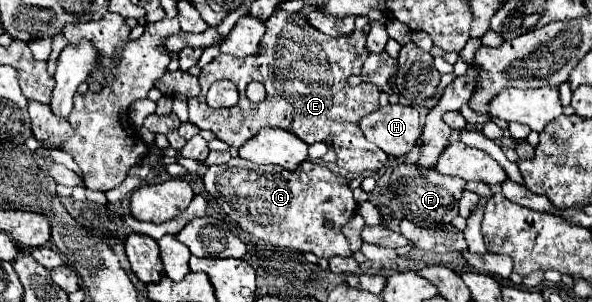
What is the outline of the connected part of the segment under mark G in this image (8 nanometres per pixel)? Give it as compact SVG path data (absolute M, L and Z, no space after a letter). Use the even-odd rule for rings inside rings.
M231 158L227 164L209 166L203 182L215 202L239 222L245 232L267 244L313 252L319 258L353 254L347 238L341 234L341 226L357 212L357 202L347 184L349 180L333 174L327 166L305 162L301 170L289 172L281 166L257 166L243 158ZM327 220L335 224L333 230L325 228Z

